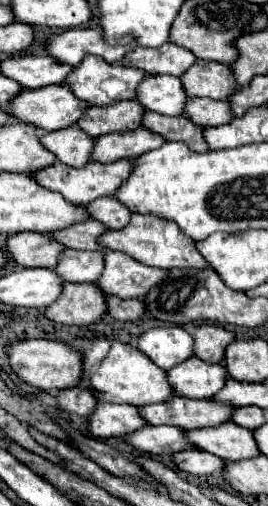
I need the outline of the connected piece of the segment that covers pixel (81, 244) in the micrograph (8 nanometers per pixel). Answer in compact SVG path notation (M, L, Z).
M89 219L85 223L75 223L67 229L55 231L55 233L51 233L51 237L71 249L99 249L99 251L107 253L109 249L101 247L101 243L97 243L97 239L105 231L107 231L107 227L101 227L101 223L97 223L97 219Z

